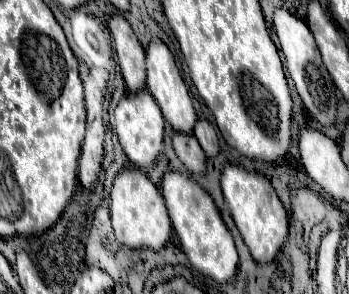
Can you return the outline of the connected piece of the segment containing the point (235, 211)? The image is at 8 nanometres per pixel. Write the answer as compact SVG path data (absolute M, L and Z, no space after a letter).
M227 164L221 172L221 190L223 190L225 202L231 210L233 222L239 228L243 242L247 244L253 260L271 262L279 254L279 250L287 238L287 230L289 230L287 210L283 208L271 182L257 172L247 172L237 164Z

